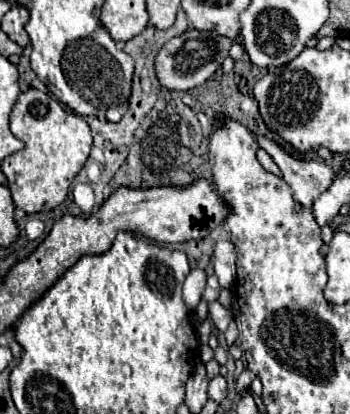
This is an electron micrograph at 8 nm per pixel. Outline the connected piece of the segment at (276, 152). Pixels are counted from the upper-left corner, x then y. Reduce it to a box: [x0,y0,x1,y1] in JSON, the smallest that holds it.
[254,131,334,207]

